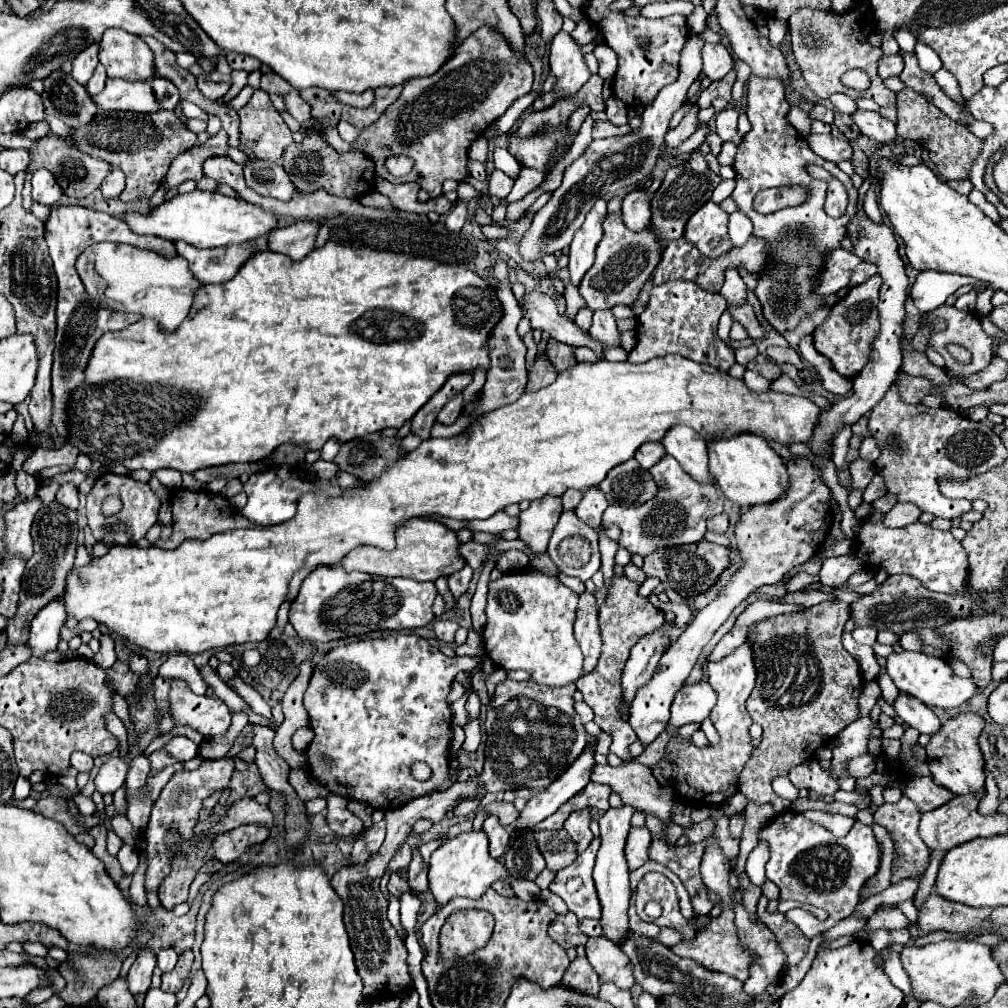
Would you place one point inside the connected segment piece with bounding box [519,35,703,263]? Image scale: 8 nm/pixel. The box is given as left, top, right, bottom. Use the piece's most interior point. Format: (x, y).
(608, 164)

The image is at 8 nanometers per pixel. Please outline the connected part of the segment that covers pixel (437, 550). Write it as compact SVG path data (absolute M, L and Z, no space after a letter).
M409 519L401 523L401 527L397 527L395 541L397 547L393 551L385 551L373 545L359 545L341 559L341 567L345 567L345 571L361 571L381 577L409 577L415 581L435 581L441 575L451 575L459 571L465 563L465 559L457 553L459 541L455 537L455 531L449 531L439 521Z

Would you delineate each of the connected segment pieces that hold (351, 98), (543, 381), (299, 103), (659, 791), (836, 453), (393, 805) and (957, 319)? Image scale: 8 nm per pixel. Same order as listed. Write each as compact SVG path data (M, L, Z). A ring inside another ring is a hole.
M367 89L363 93L345 93L345 91L339 91L335 97L337 97L337 101L341 101L345 105L353 105L357 109L365 109L365 107L369 107L375 101L375 91L373 89Z
M545 353L537 355L535 365L529 371L529 383L527 383L527 391L537 391L545 385L551 385L557 377L557 369L553 367L553 363L549 361L549 357Z
M293 89L289 95L285 95L285 103L287 103L287 111L297 119L297 121L307 121L309 115L309 105L299 97L299 93Z
M629 763L629 765L621 765L621 767L611 767L611 765L595 765L591 771L591 781L595 783L605 783L609 785L613 791L619 793L619 797L623 799L623 803L633 803L635 809L645 811L655 815L659 821L669 823L673 817L673 807L679 803L675 789L673 787L661 787L657 783L657 779L653 777L651 769L639 763Z
M843 427L833 441L833 463L837 469L849 469L847 463L847 451L849 451L849 439L851 439L851 427Z
M387 635L377 639L361 639L355 643L331 649L313 669L309 687L305 691L305 709L309 727L315 737L307 747L309 777L323 785L329 793L363 801L379 811L393 811L411 799L435 793L449 779L451 739L453 739L453 711L447 695L457 673L473 671L481 665L481 657L445 657L439 649L419 635ZM321 755L333 759L333 767L321 767ZM423 761L431 767L427 781L417 781L411 775L413 763Z
M941 305L941 307L935 309L933 313L923 315L921 323L927 321L927 319L931 319L931 317L943 317L943 319L947 321L947 329L945 329L943 333L935 333L935 335L929 339L929 345L933 345L933 347L943 355L947 369L957 371L957 373L961 373L961 375L971 375L971 373L977 373L977 371L985 369L985 367L991 363L991 359L993 359L993 355L995 355L995 343L993 343L993 337L983 331L981 319L979 319L975 313L965 313L965 311L957 311L955 307ZM949 345L961 345L961 347L965 347L965 349L971 353L971 361L969 361L969 363L961 363L961 361L957 361L955 357L951 357L951 353L947 351Z

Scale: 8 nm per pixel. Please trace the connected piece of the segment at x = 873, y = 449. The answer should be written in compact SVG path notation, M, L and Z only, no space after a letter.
M865 437L863 443L859 445L859 451L857 453L859 453L857 457L861 457L861 459L875 461L877 455L879 455L879 451L877 451L877 443L873 443L873 437Z

